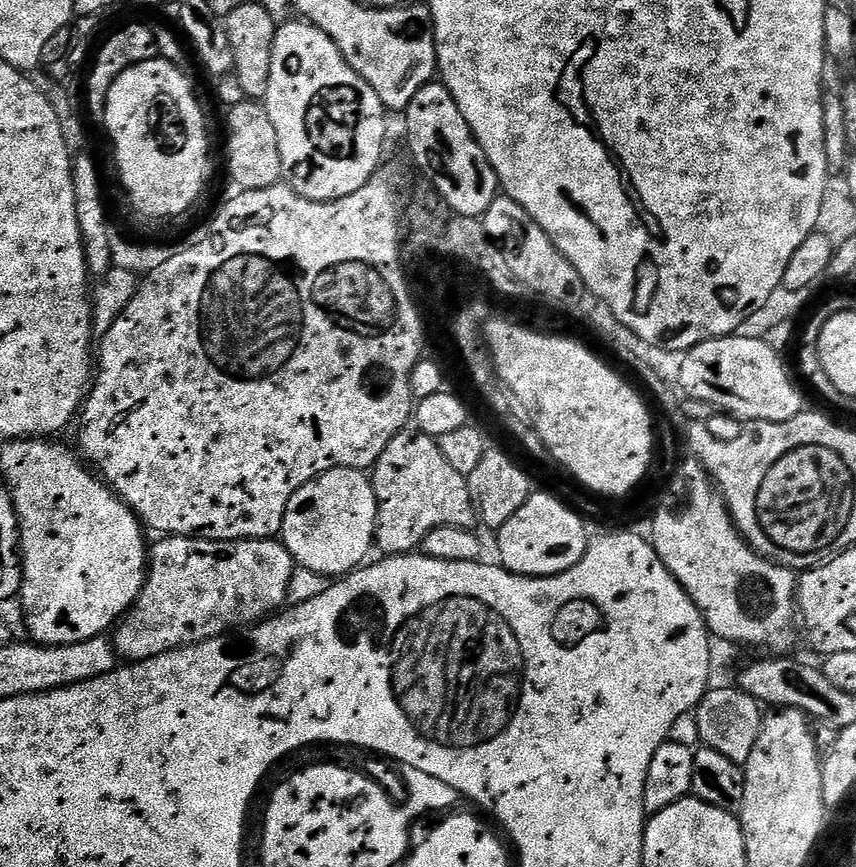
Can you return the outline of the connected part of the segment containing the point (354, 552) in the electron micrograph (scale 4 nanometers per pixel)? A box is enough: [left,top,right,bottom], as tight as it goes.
[282,468,376,578]

